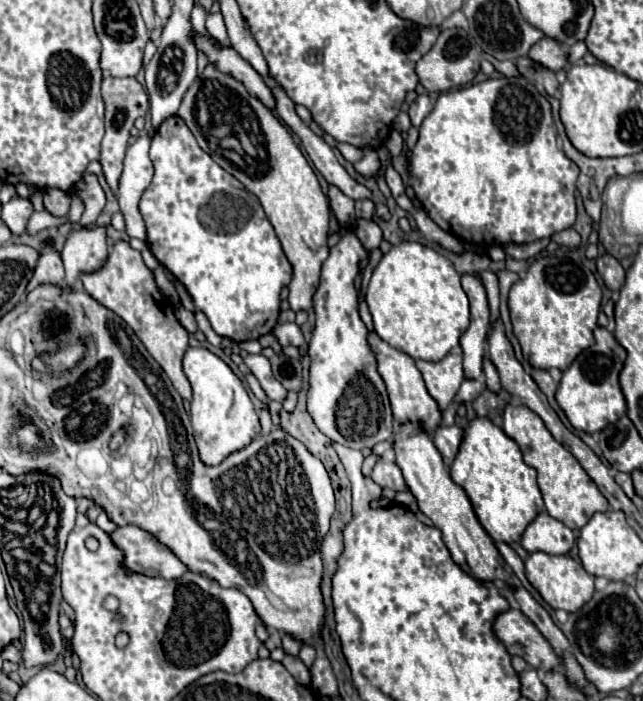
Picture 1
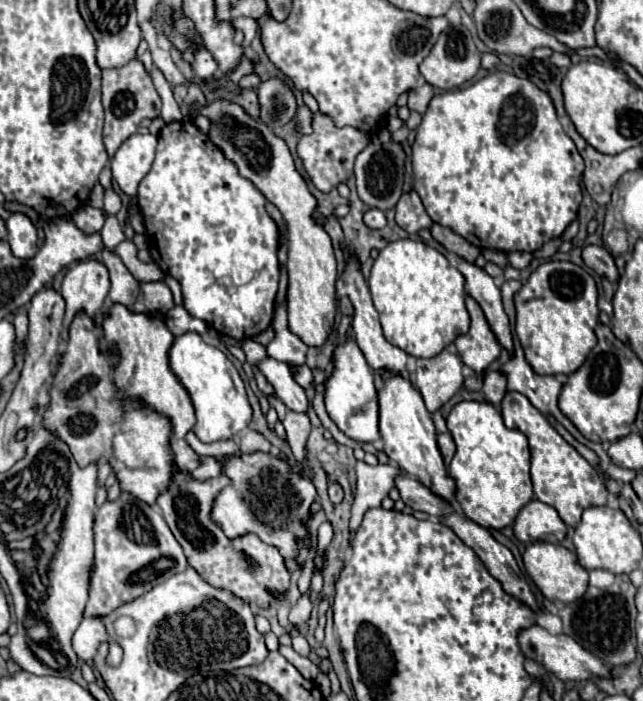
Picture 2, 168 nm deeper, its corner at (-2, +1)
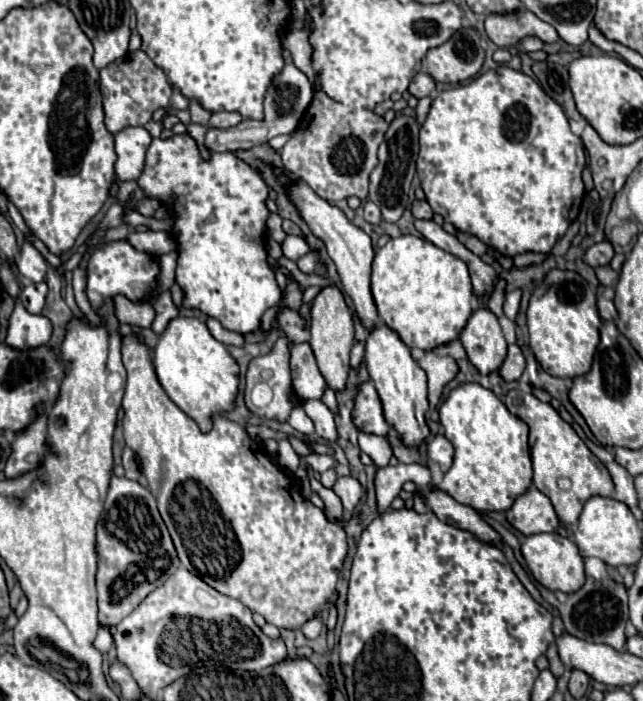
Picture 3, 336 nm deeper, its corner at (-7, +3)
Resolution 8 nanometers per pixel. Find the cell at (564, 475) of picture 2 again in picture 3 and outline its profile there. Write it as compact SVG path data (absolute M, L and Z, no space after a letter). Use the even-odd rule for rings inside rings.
M520 388L510 390L506 394L504 404L514 416L518 416L528 424L530 436L536 438L534 444L530 446L532 466L534 466L534 486L552 500L554 510L562 524L570 524L570 526L578 524L578 516L588 498L612 496L614 484L604 464L588 450L588 446L580 440L574 428L566 424L550 404L540 402L532 392L524 392ZM560 478L568 478L572 482L572 490L565 490L570 484Z

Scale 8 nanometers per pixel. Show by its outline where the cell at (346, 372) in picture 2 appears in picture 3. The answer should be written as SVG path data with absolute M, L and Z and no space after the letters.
M370 380L356 386L352 422L360 432L366 432L366 434L386 436L390 430L390 424L384 420L384 414L382 414L378 392Z

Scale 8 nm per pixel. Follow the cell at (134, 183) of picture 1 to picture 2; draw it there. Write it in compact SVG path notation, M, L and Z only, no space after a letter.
M133 134L119 146L115 156L111 158L113 180L127 196L137 194L139 182L151 170L155 146L157 146L157 136Z

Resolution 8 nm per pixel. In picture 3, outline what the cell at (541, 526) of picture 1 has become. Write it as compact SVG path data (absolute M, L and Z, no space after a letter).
M534 484L526 494L516 498L514 506L506 512L506 518L524 536L532 536L538 532L556 532L560 526L550 498L538 492Z

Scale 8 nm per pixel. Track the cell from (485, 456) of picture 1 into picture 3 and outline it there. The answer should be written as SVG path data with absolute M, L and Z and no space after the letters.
M474 382L454 388L440 406L440 424L444 426L444 436L452 442L456 452L454 452L454 464L444 474L444 480L438 488L446 490L456 502L470 506L478 512L506 512L512 508L518 496L528 492L532 484L528 426L516 416L512 416L492 390L486 390Z

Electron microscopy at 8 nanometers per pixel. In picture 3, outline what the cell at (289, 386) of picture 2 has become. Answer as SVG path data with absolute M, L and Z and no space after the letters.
M306 400L306 402L302 402L302 410L314 422L318 436L322 436L330 442L336 440L336 424L332 420L332 412L328 410L328 406L322 400Z

